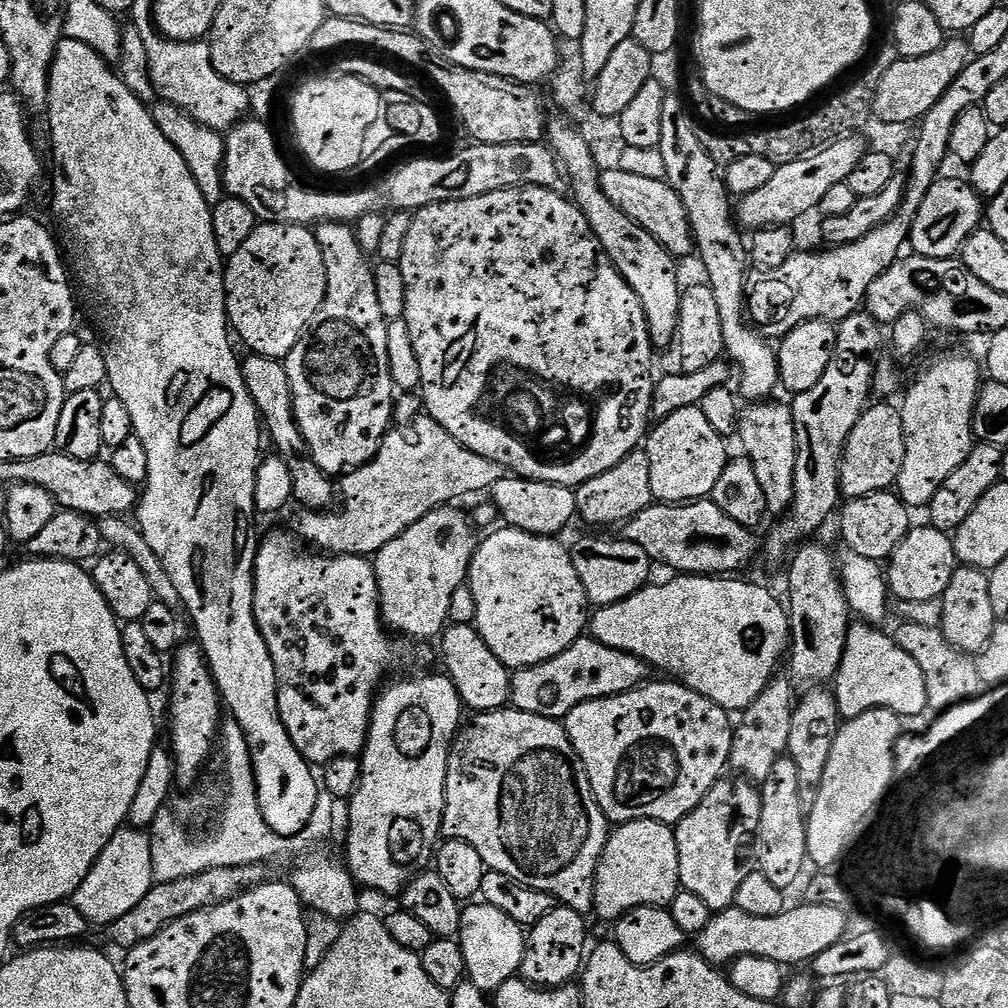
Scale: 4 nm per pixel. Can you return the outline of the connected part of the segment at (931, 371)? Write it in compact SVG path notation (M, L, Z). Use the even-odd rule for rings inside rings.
M944 356L934 361L905 394L900 417L906 454L894 488L909 509L927 509L942 482L971 454L974 447L972 415L982 387L980 372L982 376L981 365L979 368L968 356Z

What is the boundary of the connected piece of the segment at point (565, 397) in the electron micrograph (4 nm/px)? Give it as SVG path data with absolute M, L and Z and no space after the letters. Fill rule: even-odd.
M507 188L478 198L451 200L421 208L410 222L410 234L406 234L406 246L402 246L399 265L406 282L404 321L410 326L414 354L418 354L418 366L422 370L418 392L422 397L423 411L434 417L458 443L466 446L466 450L482 454L482 458L500 464L511 475L524 480L554 482L575 490L590 482L590 478L614 470L618 462L641 447L652 416L654 345L638 294L634 294L632 287L612 265L580 209L567 195L559 196L558 193L551 188Z

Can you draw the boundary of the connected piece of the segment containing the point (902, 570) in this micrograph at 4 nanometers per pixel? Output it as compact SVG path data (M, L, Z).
M913 527L908 537L892 551L886 564L891 595L896 600L906 602L930 602L941 599L946 586L950 586L950 578L954 578L958 567L952 541L953 537L949 533L939 532L934 527Z

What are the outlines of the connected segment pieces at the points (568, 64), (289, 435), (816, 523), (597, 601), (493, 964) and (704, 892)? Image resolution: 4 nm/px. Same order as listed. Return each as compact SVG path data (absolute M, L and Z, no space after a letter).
M557 39L559 46L559 66L550 81L552 98L555 104L565 110L565 117L576 123L577 128L591 148L594 162L601 172L618 169L621 166L622 154L627 144L622 138L622 126L619 117L604 116L588 107L590 86L583 65L582 44L578 39Z
M248 354L243 357L240 365L242 378L246 390L256 407L256 413L260 415L266 436L272 439L275 451L281 460L292 472L292 495L295 503L304 505L308 510L328 510L334 504L334 484L329 477L317 468L308 455L308 447L304 444L302 434L296 425L296 415L292 412L292 391L290 390L290 378L286 374L283 363L272 360L268 356Z
M867 310L855 312L839 321L836 349L832 351L826 374L822 374L822 379L812 389L795 393L793 400L796 401L791 401L796 435L794 496L791 508L781 519L785 520L769 534L765 544L763 541L763 551L765 548L772 560L780 560L784 555L787 557L793 546L799 545L805 538L815 537L812 535L831 518L832 511L834 516L841 503L840 458L858 418L870 404L868 394L873 393L873 376L878 365L876 355L886 344L885 333L883 336L880 332L883 332L882 326Z
M580 540L571 545L572 565L578 570L578 578L588 595L589 605L605 608L614 602L622 602L649 583L648 571L654 568L646 550L634 546L628 540Z
M483 902L469 903L460 914L458 939L466 962L467 979L478 986L478 990L494 994L503 981L513 979L519 973L526 932L521 924L514 922L514 918L502 914L502 910L494 910L494 906Z
M744 778L728 779L717 780L700 805L674 828L683 891L698 894L714 914L735 905L738 886L754 871L762 814L757 785Z

